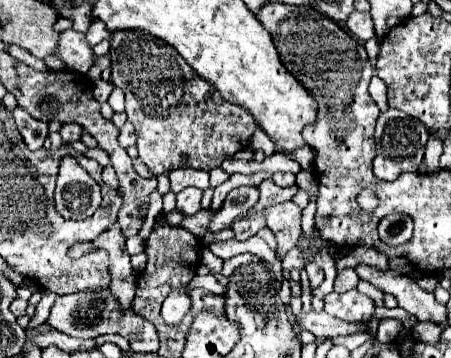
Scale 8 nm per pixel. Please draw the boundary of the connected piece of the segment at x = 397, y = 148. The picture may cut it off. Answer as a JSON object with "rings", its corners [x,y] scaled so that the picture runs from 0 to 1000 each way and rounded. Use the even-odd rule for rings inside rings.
{"rings":[[[860,302],[838,324],[834,341],[834,441],[829,441],[829,486],[847,503],[882,492],[882,480],[918,480],[927,475],[940,441],[940,408],[949,397],[949,363],[931,335],[918,335],[891,318],[878,302]]]}

